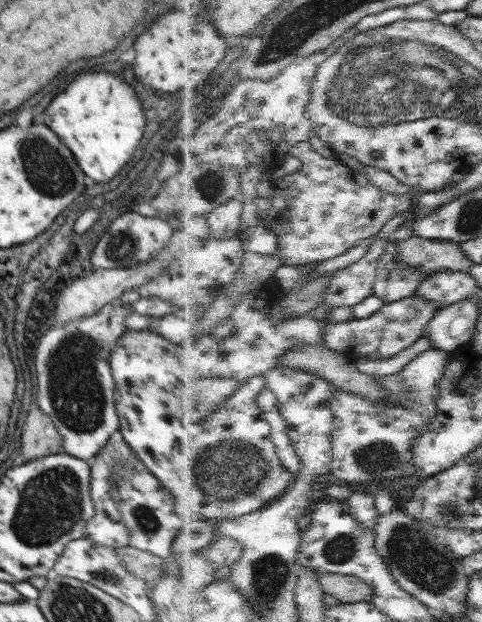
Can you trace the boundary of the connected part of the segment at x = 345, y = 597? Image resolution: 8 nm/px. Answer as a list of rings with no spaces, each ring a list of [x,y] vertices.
[[[317,572],[326,594],[332,594],[341,603],[372,601],[373,591],[359,577],[348,578],[339,572]]]

